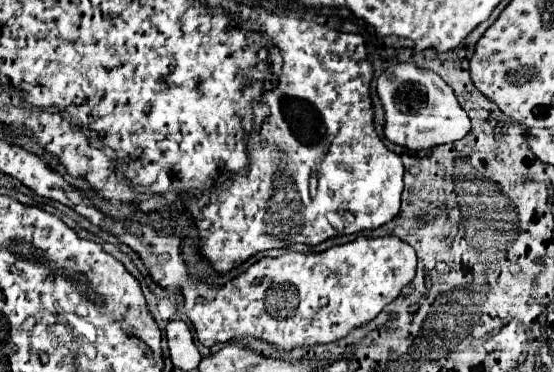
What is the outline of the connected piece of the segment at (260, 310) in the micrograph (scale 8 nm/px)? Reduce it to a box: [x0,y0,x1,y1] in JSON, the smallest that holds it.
[133,220,417,350]

